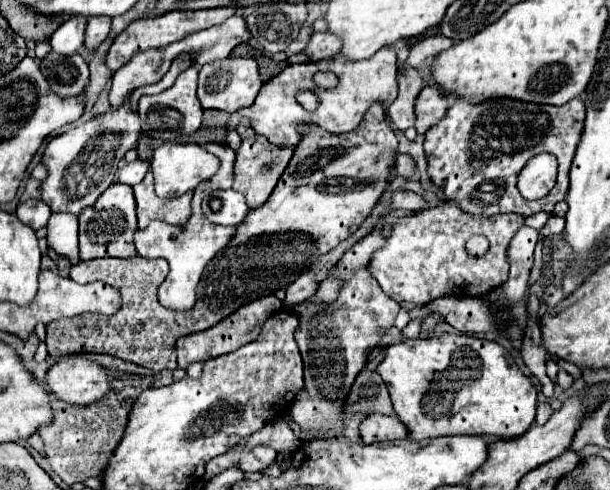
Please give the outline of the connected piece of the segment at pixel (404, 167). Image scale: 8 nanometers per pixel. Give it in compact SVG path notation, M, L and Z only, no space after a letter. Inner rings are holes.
M397 154L395 170L397 170L399 176L403 176L403 178L411 178L413 172L417 170L417 164L415 164L413 156L409 156L409 154Z

